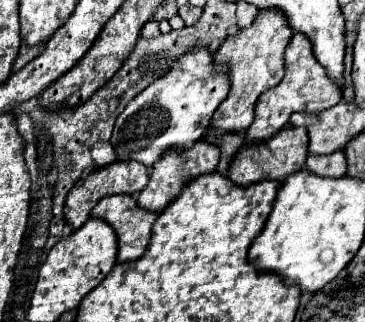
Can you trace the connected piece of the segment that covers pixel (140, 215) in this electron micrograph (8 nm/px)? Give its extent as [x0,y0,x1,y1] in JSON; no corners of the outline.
[92,195,158,263]

